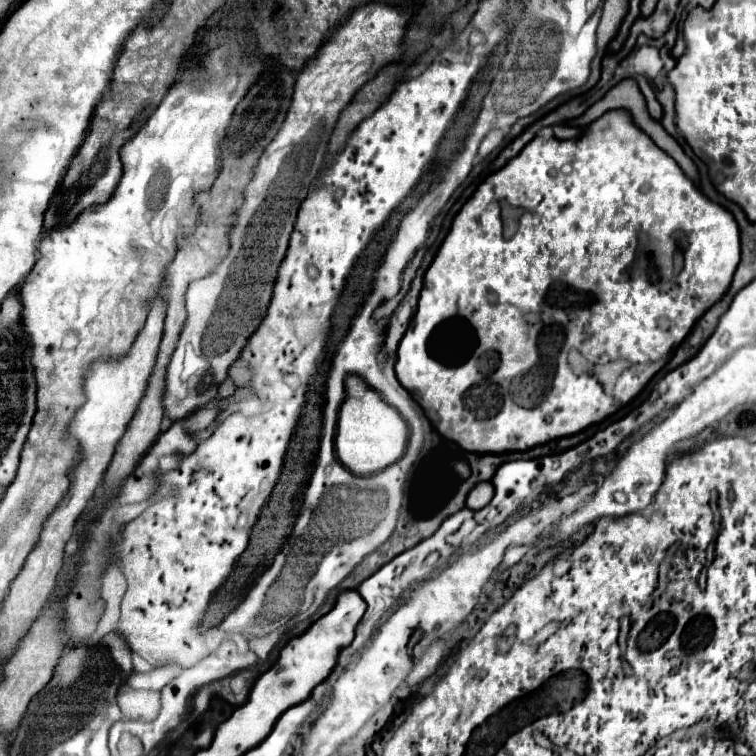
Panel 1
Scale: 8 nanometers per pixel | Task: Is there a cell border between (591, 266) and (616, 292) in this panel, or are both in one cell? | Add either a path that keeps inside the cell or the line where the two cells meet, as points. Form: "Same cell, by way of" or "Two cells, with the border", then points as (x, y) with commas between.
Same cell, by way of (597, 290)

